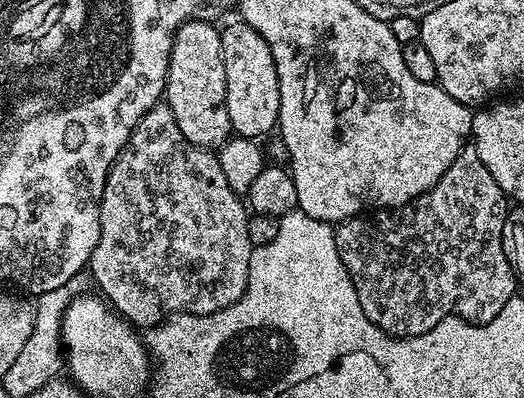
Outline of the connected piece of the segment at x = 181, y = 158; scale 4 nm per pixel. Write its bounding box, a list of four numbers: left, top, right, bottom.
[87,103,255,331]

